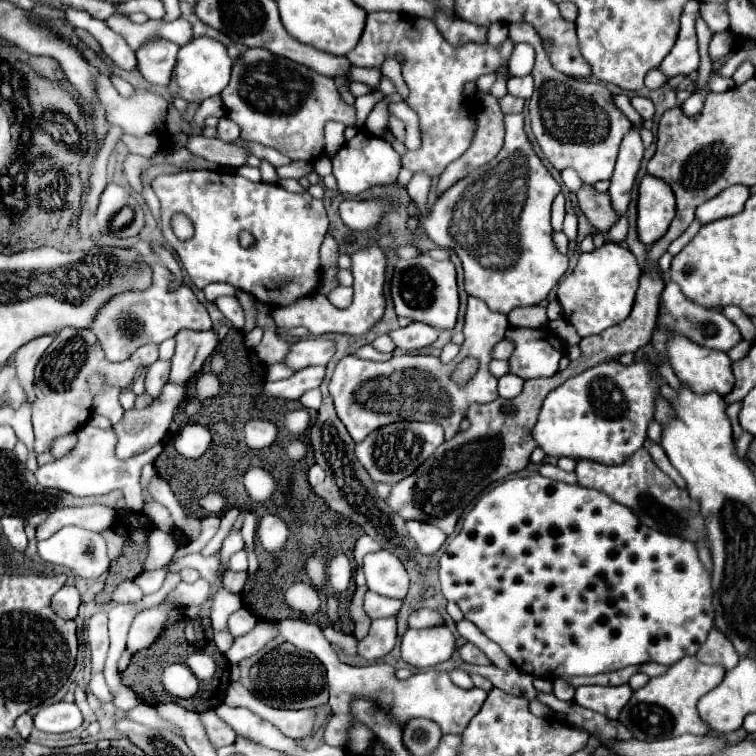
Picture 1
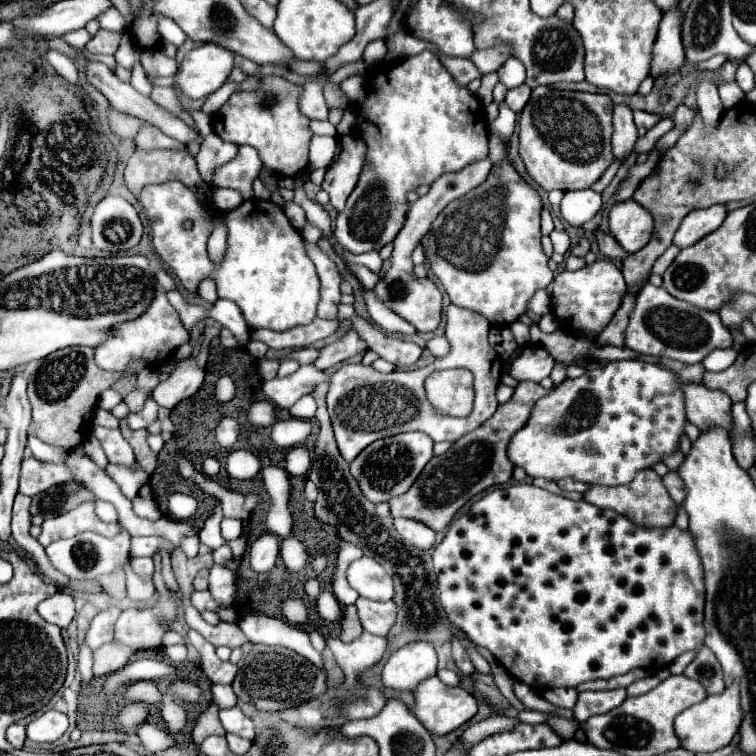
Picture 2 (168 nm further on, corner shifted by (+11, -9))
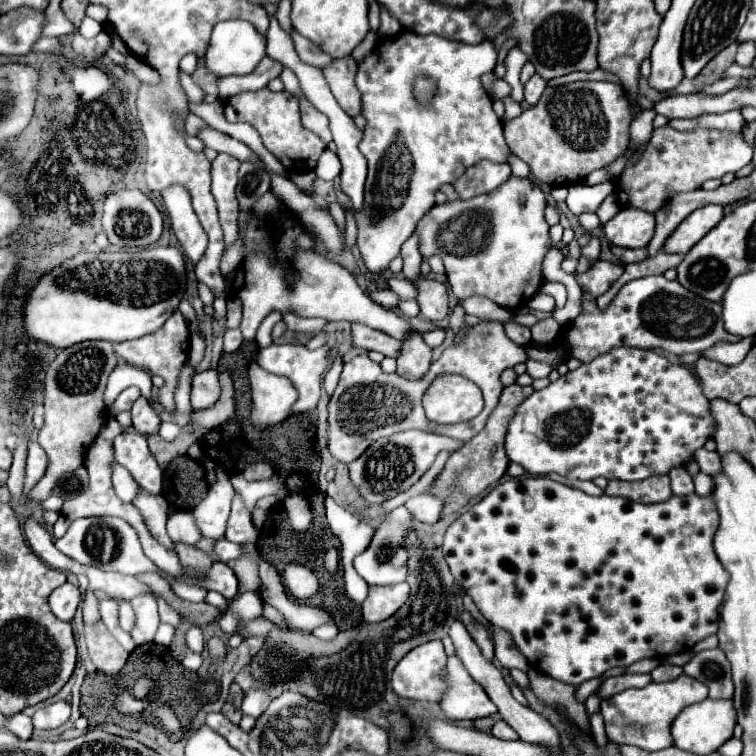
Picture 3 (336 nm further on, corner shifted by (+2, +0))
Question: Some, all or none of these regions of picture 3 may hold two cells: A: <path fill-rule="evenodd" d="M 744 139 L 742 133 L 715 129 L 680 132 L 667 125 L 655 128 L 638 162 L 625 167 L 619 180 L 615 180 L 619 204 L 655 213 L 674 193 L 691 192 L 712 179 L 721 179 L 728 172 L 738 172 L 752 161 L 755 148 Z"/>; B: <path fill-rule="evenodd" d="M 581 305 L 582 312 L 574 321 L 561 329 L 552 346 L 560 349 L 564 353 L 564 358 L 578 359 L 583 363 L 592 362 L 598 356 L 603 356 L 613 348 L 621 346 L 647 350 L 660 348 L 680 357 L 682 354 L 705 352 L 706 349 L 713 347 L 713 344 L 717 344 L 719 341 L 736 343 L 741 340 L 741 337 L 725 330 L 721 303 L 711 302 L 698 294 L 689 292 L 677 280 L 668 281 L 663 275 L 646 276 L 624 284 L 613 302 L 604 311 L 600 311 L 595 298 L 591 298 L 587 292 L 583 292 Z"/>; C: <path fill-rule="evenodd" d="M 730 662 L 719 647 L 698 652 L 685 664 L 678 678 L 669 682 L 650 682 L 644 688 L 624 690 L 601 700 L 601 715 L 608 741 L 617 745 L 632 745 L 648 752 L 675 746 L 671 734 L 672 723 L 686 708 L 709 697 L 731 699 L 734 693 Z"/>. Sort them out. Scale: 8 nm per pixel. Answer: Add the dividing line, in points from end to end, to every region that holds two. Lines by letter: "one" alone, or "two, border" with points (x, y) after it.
A: one
B: one
C: two, border (682, 672), (699, 679), (708, 689), (708, 696)

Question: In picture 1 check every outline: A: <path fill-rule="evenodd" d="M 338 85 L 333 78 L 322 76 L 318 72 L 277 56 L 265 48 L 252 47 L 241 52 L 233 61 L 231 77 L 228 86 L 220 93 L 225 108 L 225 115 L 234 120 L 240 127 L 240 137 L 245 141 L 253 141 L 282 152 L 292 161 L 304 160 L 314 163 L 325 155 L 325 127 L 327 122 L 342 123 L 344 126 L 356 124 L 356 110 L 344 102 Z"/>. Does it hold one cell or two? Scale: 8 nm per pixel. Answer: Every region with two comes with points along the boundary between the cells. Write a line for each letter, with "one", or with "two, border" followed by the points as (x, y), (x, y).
A: one

